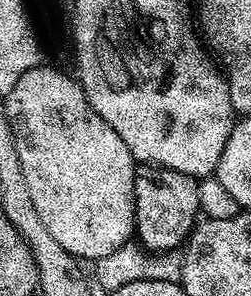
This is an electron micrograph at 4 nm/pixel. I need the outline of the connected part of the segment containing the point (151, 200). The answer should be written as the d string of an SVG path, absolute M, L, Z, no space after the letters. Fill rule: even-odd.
M142 164L133 178L135 195L136 236L140 244L151 251L173 251L186 244L193 232L201 208L199 207L198 178L183 175L183 171L162 165ZM178 245L178 247L176 246Z

